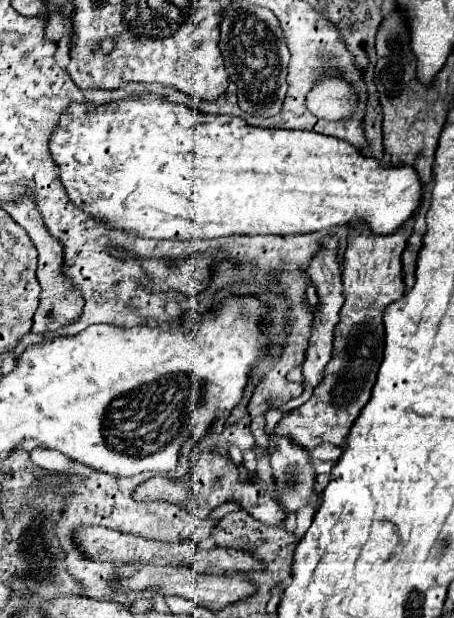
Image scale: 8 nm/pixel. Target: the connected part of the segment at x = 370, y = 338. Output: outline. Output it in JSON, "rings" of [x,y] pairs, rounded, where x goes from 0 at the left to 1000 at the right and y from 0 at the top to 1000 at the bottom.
{"rings":[[[899,358],[881,374],[855,383],[819,380],[802,361],[789,361],[789,367],[793,380],[784,387],[767,387],[767,403],[758,409],[753,461],[762,487],[749,500],[749,519],[736,532],[731,584],[718,591],[714,613],[692,629],[687,642],[670,655],[643,662],[608,688],[612,704],[634,704],[648,710],[648,717],[670,720],[674,727],[692,727],[709,717],[758,720],[775,684],[815,649],[815,633],[841,587],[841,503],[859,490],[885,484],[894,474],[881,413],[894,400],[899,383],[907,380],[907,358]]]}

